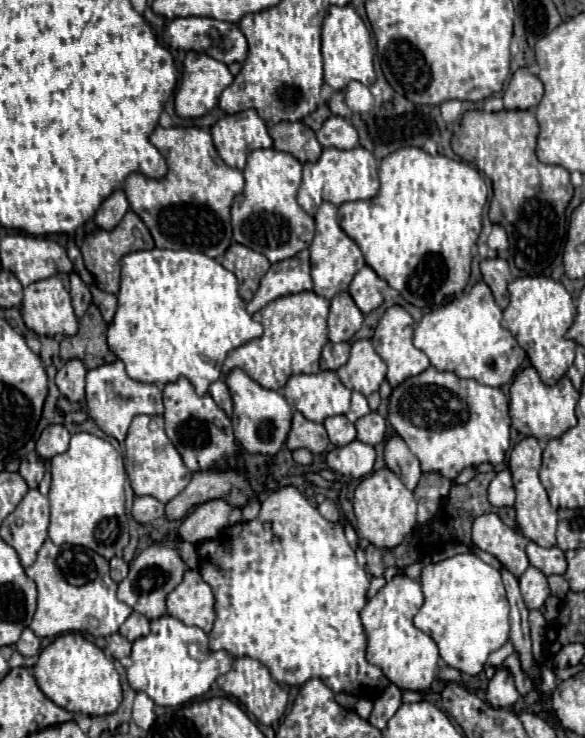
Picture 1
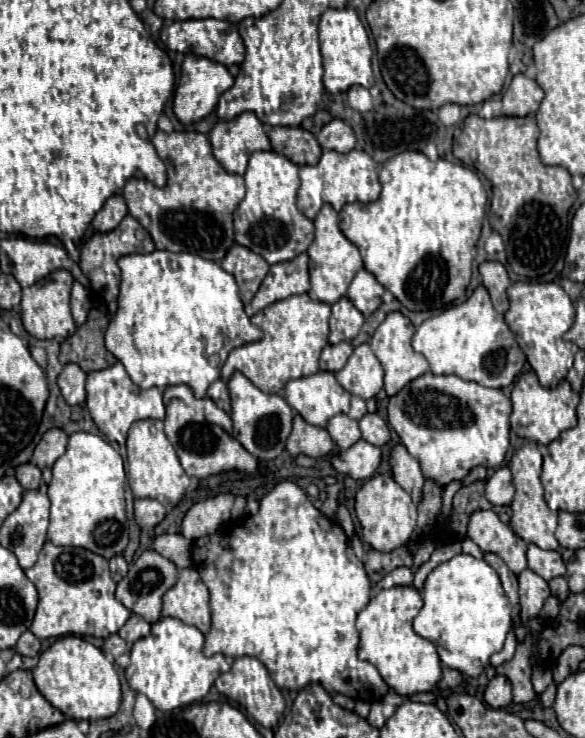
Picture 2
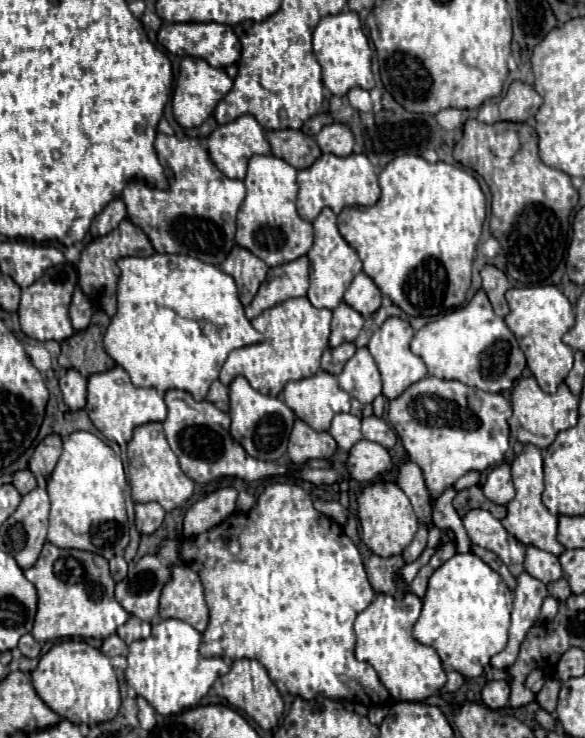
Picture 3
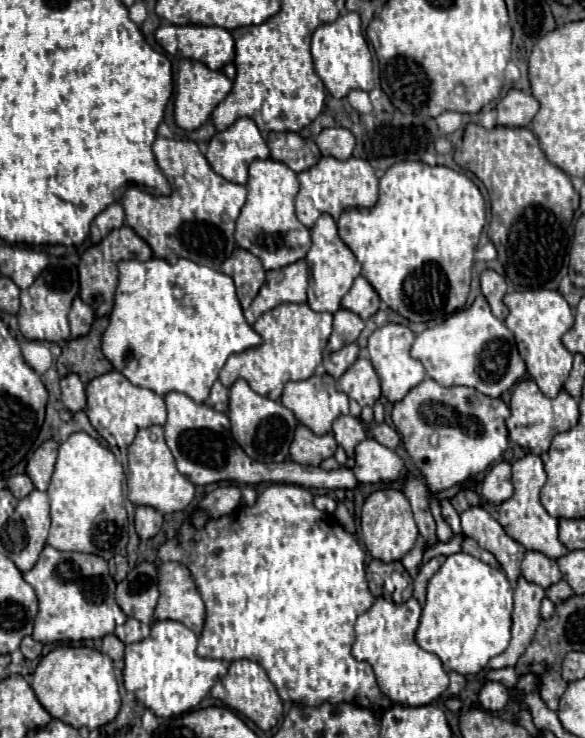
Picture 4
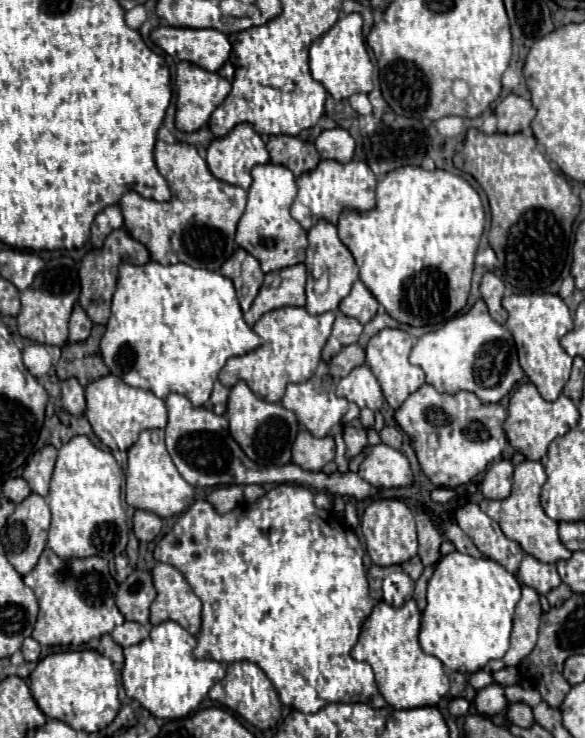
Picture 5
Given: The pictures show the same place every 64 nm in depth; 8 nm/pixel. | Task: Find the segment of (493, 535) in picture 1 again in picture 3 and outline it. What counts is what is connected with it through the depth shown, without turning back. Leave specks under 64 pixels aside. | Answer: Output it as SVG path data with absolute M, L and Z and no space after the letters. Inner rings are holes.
M472 510L464 516L464 528L472 544L492 550L498 558L510 568L514 576L524 572L524 554L526 546L506 532L502 522L494 518L488 510Z

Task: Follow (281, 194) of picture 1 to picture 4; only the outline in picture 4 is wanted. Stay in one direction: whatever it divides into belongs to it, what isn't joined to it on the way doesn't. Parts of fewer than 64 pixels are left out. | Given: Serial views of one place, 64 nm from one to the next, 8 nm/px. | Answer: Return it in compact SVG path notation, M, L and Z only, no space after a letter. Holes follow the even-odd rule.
M266 158L254 160L248 170L246 204L236 220L236 244L262 260L266 270L276 270L306 258L310 250L310 230L296 218L294 198L298 194L296 172L286 164Z

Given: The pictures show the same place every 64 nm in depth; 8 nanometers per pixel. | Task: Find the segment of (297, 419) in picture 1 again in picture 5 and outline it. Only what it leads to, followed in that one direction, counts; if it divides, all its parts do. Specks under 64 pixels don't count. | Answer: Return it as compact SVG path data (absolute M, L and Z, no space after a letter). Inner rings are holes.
M300 430L292 444L292 462L316 472L334 460L334 450L336 446L332 436L314 438L308 430Z

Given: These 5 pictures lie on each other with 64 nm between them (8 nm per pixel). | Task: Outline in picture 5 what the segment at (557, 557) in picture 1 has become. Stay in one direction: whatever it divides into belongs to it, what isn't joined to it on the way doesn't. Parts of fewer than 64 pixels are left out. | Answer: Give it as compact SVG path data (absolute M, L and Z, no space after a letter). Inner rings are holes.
M528 554L524 556L516 576L522 584L536 588L540 594L548 594L552 588L556 588L562 582L560 576L558 576L556 564L540 562L540 560L536 560L534 556L528 556Z

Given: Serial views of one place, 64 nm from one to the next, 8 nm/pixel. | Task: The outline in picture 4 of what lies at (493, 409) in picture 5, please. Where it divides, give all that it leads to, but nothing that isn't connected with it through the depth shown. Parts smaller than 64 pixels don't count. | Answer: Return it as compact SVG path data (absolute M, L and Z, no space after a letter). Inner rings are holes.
M432 378L422 380L402 400L394 402L392 422L432 493L430 510L440 542L448 542L454 534L442 518L437 495L484 472L492 462L502 458L508 448L508 430L504 424L508 416L510 408L502 398L490 398L466 386L446 388Z

